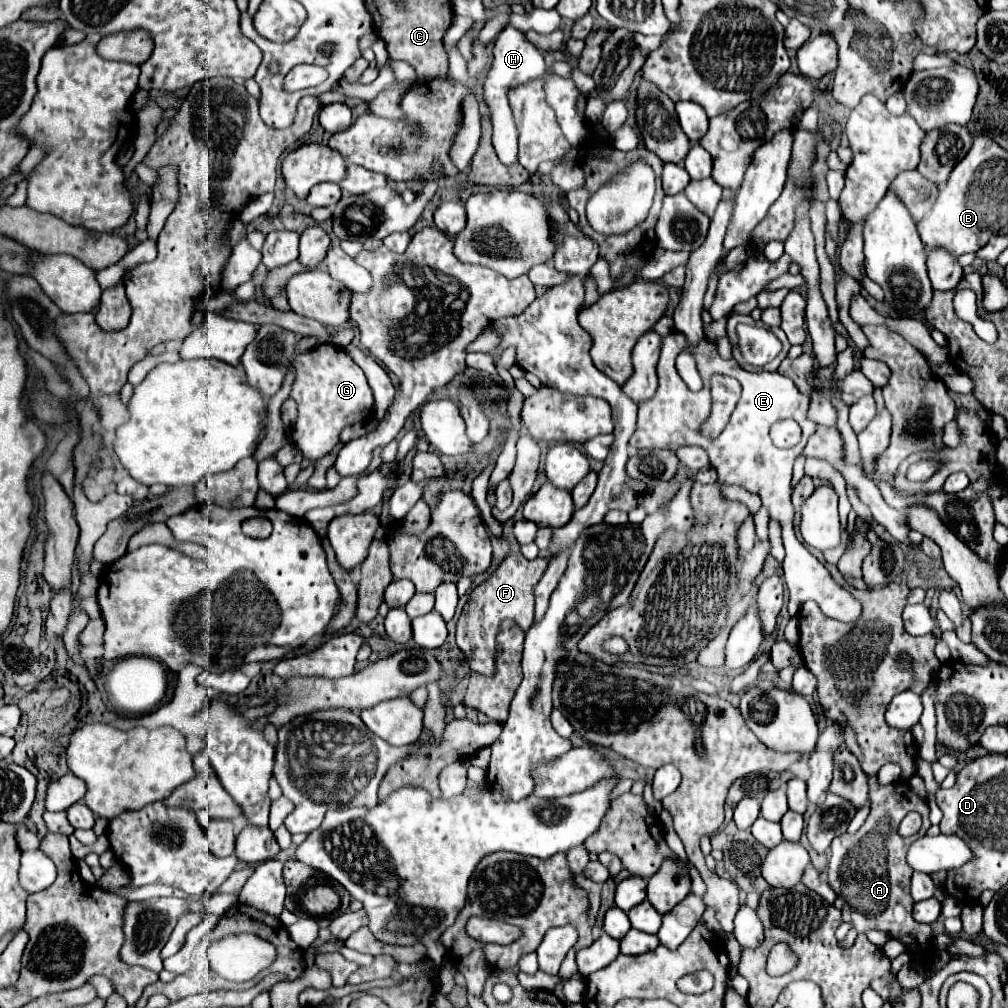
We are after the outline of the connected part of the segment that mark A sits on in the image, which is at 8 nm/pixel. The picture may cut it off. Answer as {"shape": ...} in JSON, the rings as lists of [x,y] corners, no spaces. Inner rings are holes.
{"shape":[[[869,777],[871,791],[871,813],[867,821],[861,825],[857,833],[843,833],[831,843],[831,859],[827,865],[827,881],[833,891],[849,905],[851,923],[857,933],[867,933],[871,929],[879,929],[887,933],[891,939],[897,939],[905,945],[909,955],[931,955],[937,951],[933,945],[931,925],[917,923],[911,915],[913,897],[909,895],[909,879],[913,869],[907,865],[905,855],[915,837],[899,837],[897,827],[901,819],[909,811],[917,811],[923,817],[923,827],[919,835],[929,829],[929,805],[925,799],[913,793],[907,783],[891,783],[887,787],[879,787],[875,777]]]}

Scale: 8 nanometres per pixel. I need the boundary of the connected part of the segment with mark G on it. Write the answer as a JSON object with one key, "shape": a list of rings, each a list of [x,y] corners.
{"shape":[[[319,345],[299,357],[295,355],[293,367],[297,375],[291,387],[291,399],[297,403],[299,417],[295,431],[291,431],[291,441],[307,459],[321,459],[339,443],[339,433],[347,425],[369,419],[373,393],[363,369],[359,369],[359,365],[335,345]]]}

